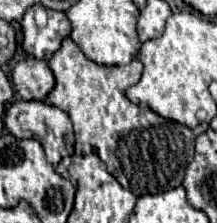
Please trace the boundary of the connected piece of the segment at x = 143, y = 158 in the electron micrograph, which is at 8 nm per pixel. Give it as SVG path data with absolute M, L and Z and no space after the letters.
M68 37L48 59L48 65L56 77L56 87L46 97L46 103L62 109L72 119L76 155L98 153L118 183L138 197L182 185L184 171L190 159L194 159L196 137L190 127L130 103L126 89L138 83L142 75L142 63L138 59L132 59L128 65L98 65Z

